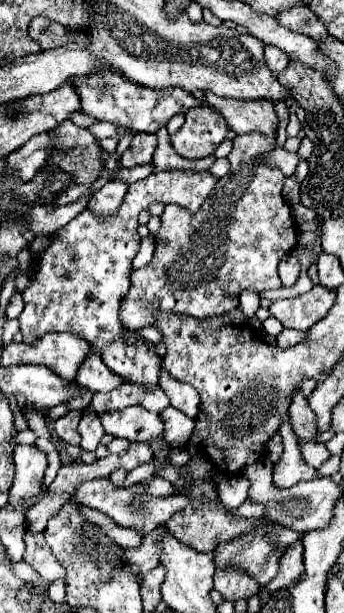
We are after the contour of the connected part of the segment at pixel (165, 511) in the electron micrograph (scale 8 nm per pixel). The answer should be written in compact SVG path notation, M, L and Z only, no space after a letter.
M98 478L98 480L92 480L92 482L84 482L84 486L78 486L78 490L74 494L74 502L84 504L84 506L90 506L90 508L96 508L96 510L102 510L112 520L116 520L120 526L134 528L140 534L148 534L156 526L162 526L180 508L188 508L188 506L190 508L196 508L196 506L202 506L202 502L196 500L194 496L190 496L190 498L188 496L186 498L178 498L178 496L154 498L154 496L150 496L144 490L144 484L136 484L136 488L116 488L116 486L112 486L108 478Z

